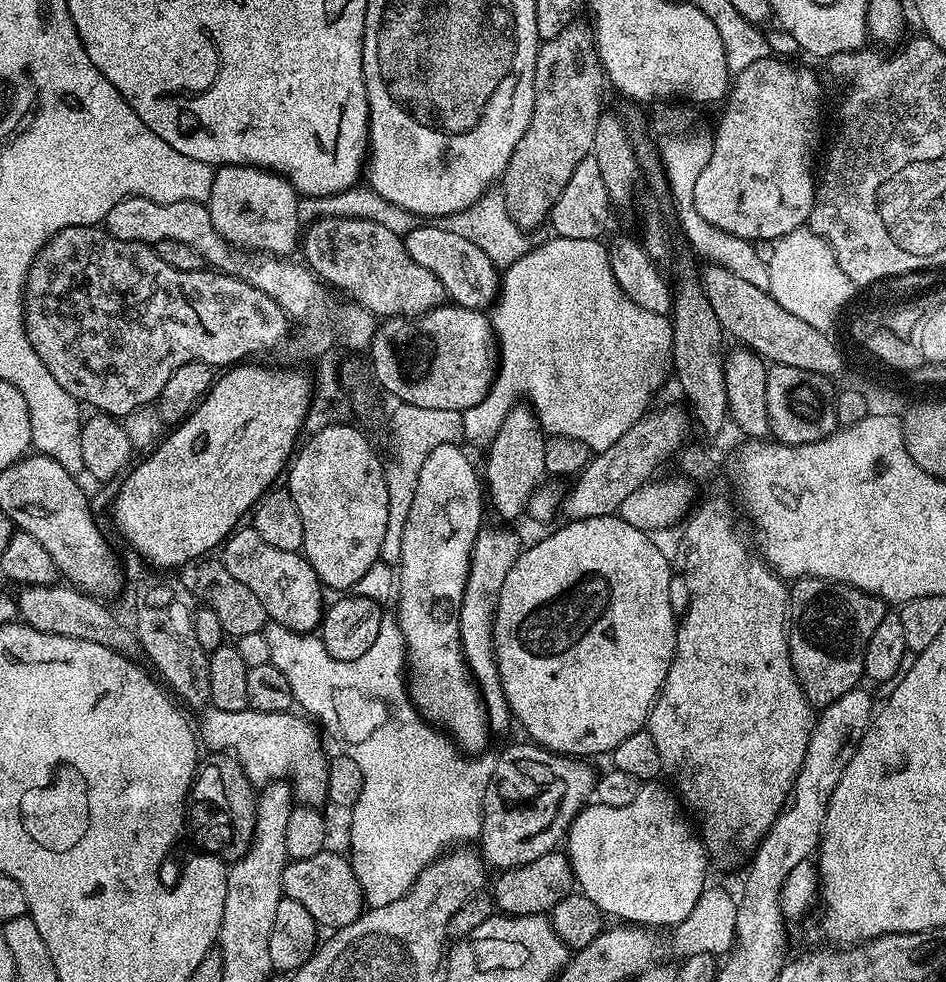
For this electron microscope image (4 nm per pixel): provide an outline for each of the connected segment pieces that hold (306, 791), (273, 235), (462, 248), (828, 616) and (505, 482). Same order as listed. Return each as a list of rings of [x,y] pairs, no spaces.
[[[245,710],[243,712],[229,712],[225,724],[204,724],[198,728],[198,736],[213,753],[227,752],[230,756],[235,756],[242,766],[253,786],[263,786],[269,782],[284,782],[289,780],[295,799],[304,806],[320,806],[328,799],[326,790],[326,774],[328,773],[329,757],[324,756],[320,749],[320,736],[317,725],[313,723],[307,715],[299,714],[295,716],[295,711],[287,712],[253,712]]]
[[[226,164],[216,168],[214,186],[210,186],[210,198],[206,203],[214,226],[233,248],[255,250],[260,254],[292,254],[302,240],[302,221],[298,218],[300,199],[296,187],[277,173],[249,164]]]
[[[436,222],[428,223],[432,224],[417,223],[402,238],[406,254],[410,254],[410,258],[418,262],[418,266],[430,270],[430,274],[434,274],[438,282],[442,282],[447,299],[451,303],[462,308],[487,309],[500,291],[501,273],[498,271],[498,265],[486,258],[486,254],[482,254],[482,250],[478,250],[474,242],[462,238],[462,234],[454,234],[446,226],[440,225],[439,228],[436,225],[439,223]]]
[[[798,580],[791,585],[788,598],[788,653],[792,669],[804,696],[813,709],[822,710],[851,688],[857,687],[864,676],[864,651],[870,642],[878,622],[886,614],[885,601],[852,588],[848,584],[836,584],[832,580]]]
[[[514,406],[506,414],[494,442],[488,445],[488,461],[482,464],[482,484],[486,489],[486,500],[504,520],[516,520],[525,515],[528,499],[545,479],[546,459],[544,445],[546,433],[536,421],[536,413],[531,407]]]

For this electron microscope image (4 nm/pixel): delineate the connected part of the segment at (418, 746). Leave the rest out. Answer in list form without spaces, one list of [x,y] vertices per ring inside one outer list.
[[[385,614],[378,626],[378,638],[374,638],[374,642],[370,645],[370,650],[366,650],[366,654],[362,654],[362,658],[354,658],[350,662],[342,662],[338,658],[330,658],[330,654],[326,650],[326,646],[320,640],[319,635],[305,634],[303,632],[294,632],[282,626],[281,624],[273,624],[271,622],[264,625],[264,637],[266,638],[266,646],[270,650],[270,658],[272,665],[278,670],[282,670],[282,674],[286,677],[286,682],[290,682],[290,690],[292,691],[293,701],[297,705],[301,704],[303,711],[325,733],[329,732],[338,743],[341,744],[343,755],[354,758],[354,762],[358,762],[358,766],[362,769],[362,794],[358,794],[358,802],[354,802],[354,806],[350,810],[352,816],[348,820],[348,840],[352,843],[352,852],[350,859],[352,861],[352,869],[360,883],[360,889],[364,895],[364,902],[368,908],[377,908],[378,906],[390,906],[390,902],[398,902],[400,898],[405,896],[414,886],[414,882],[422,874],[422,870],[426,870],[426,866],[433,864],[435,860],[439,860],[449,850],[455,849],[457,846],[467,845],[469,842],[475,841],[480,835],[480,827],[482,826],[482,814],[484,813],[484,795],[486,794],[486,786],[490,782],[490,778],[494,774],[494,766],[496,765],[496,756],[490,754],[465,754],[461,749],[457,748],[452,737],[443,731],[437,730],[433,725],[429,724],[420,714],[420,709],[415,703],[404,693],[404,674],[406,678],[406,649],[404,647],[404,639],[402,638],[402,630],[396,622],[395,615]]]

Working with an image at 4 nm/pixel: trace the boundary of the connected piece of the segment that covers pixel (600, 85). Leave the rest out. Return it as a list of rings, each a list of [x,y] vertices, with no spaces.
[[[573,22],[562,29],[554,38],[543,41],[536,55],[536,73],[534,74],[534,114],[530,118],[530,126],[526,126],[526,134],[522,134],[518,146],[514,146],[514,154],[510,154],[510,162],[502,177],[502,191],[506,210],[518,222],[518,226],[535,230],[547,221],[552,212],[558,194],[570,182],[570,174],[574,174],[574,166],[582,162],[582,158],[592,155],[594,132],[602,111],[600,103],[604,100],[606,77],[600,64],[600,55],[596,49],[596,37],[588,32],[579,22]]]

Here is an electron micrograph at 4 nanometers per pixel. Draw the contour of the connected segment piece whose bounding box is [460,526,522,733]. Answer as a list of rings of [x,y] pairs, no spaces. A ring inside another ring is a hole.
[[[481,527],[476,544],[472,548],[472,561],[468,571],[468,585],[460,607],[460,649],[464,651],[464,662],[479,689],[488,710],[488,726],[493,733],[504,732],[510,725],[508,703],[498,678],[496,655],[492,649],[492,621],[496,619],[496,603],[502,594],[502,582],[510,574],[510,566],[518,562],[522,548],[516,545],[516,536],[504,528]]]

